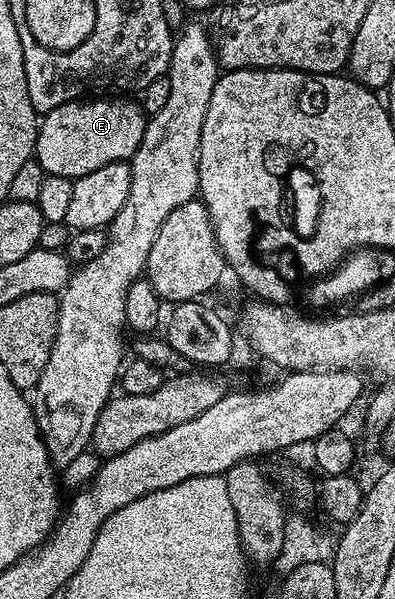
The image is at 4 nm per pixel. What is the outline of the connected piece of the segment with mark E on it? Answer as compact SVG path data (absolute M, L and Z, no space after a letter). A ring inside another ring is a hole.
M91 98L65 102L40 119L39 133L35 139L34 159L39 161L46 175L78 178L85 174L93 174L93 170L101 170L101 166L109 166L109 162L130 161L137 146L141 146L141 138L147 129L148 117L138 103L130 104L127 98L119 98L123 100L87 99Z

